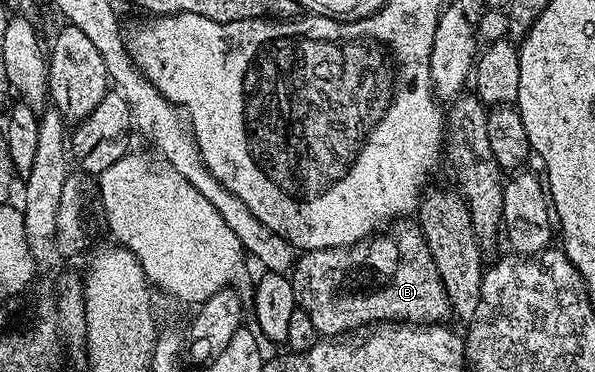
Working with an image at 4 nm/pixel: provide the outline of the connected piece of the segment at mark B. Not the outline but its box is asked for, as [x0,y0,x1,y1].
[289,222,452,338]

